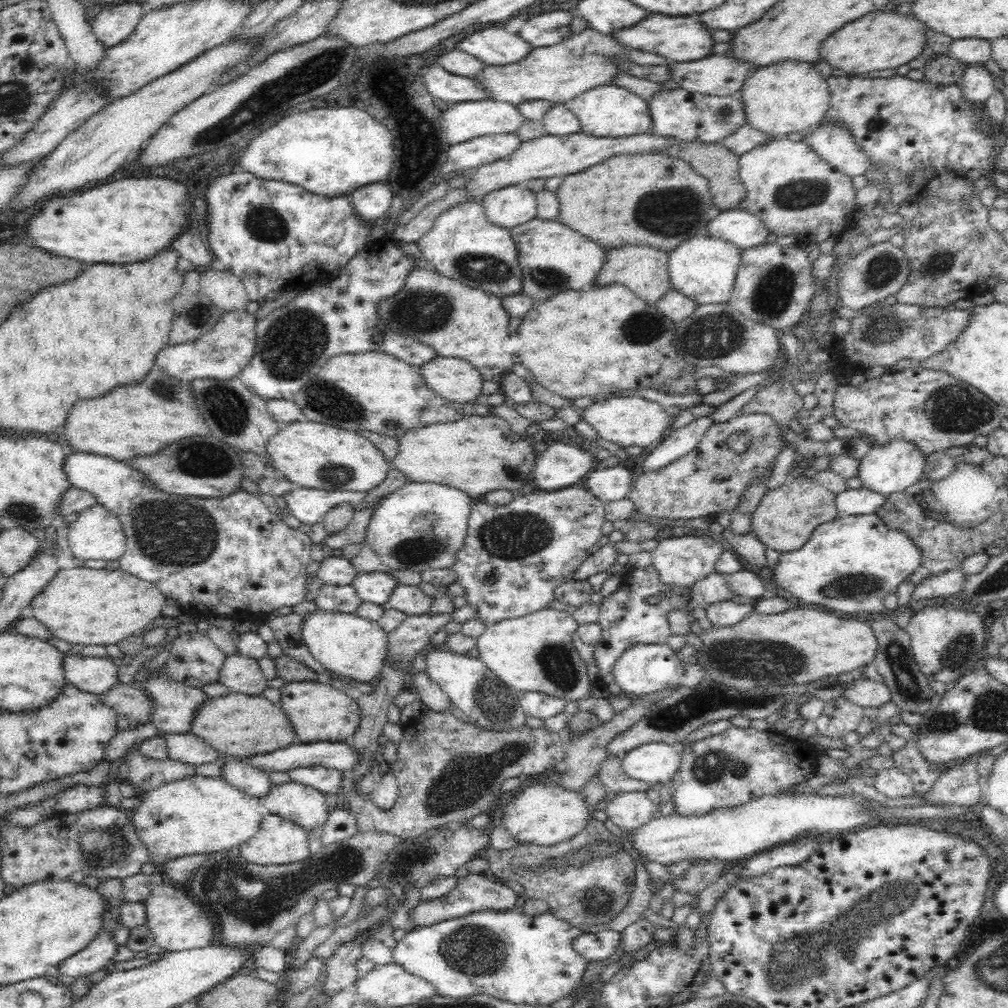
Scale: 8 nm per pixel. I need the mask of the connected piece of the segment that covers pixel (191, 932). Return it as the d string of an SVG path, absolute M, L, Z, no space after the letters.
M170 882L154 885L150 896L143 903L146 911L145 925L154 937L155 946L176 952L204 948L216 940L216 926L211 919L212 916L209 916L208 912L202 912L198 904Z

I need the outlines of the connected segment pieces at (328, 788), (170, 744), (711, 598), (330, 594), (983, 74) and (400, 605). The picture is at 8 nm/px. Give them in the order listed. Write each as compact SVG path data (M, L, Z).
M301 766L287 772L292 782L304 784L318 789L324 794L341 796L341 778L344 772L334 768Z
M165 733L164 738L171 760L178 760L194 766L214 763L220 754L210 745L206 745L202 738L188 733Z
M715 570L691 586L691 596L700 609L706 610L708 604L730 600L734 594L730 590L725 576Z
M323 584L318 591L315 602L323 612L344 612L355 614L362 599L351 584L342 586Z
M968 65L956 84L962 89L962 95L966 100L971 103L984 103L997 89L993 78L994 75L984 65Z
M398 583L387 603L390 608L404 612L407 616L418 616L428 614L433 602L434 599L422 593L418 585L408 586Z

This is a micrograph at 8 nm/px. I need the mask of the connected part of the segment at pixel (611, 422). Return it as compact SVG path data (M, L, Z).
M623 394L621 397L596 401L591 406L583 408L580 412L580 419L585 420L596 429L597 434L604 440L615 442L621 447L640 446L643 449L657 445L666 434L666 428L670 424L670 417L665 408L656 402L650 402L638 394Z

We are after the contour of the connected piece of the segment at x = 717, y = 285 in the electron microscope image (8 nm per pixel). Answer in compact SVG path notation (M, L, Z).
M706 234L685 240L668 253L668 273L672 289L695 300L698 305L729 302L740 266L740 248L723 238Z

